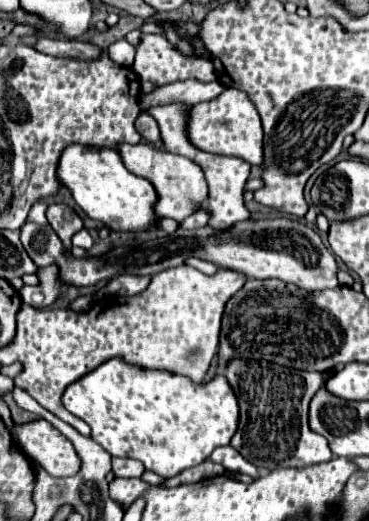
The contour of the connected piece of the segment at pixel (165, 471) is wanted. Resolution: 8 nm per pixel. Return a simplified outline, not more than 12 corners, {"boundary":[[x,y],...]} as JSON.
{"boundary":[[110,359],[62,401],[110,455],[172,477],[228,445],[224,375]]}

